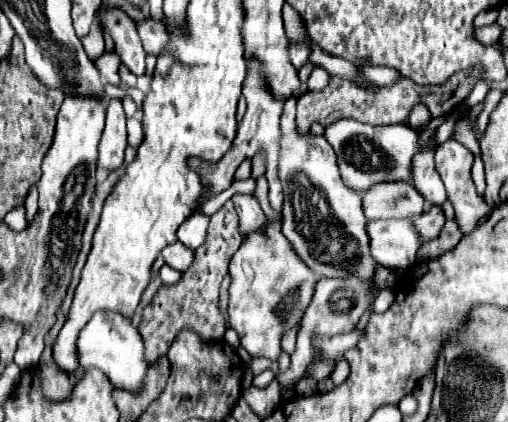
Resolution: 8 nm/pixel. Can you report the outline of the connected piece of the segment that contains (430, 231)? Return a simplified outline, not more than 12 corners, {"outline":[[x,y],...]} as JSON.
{"outline":[[438,206],[414,218],[424,242],[436,238],[444,226]]}

